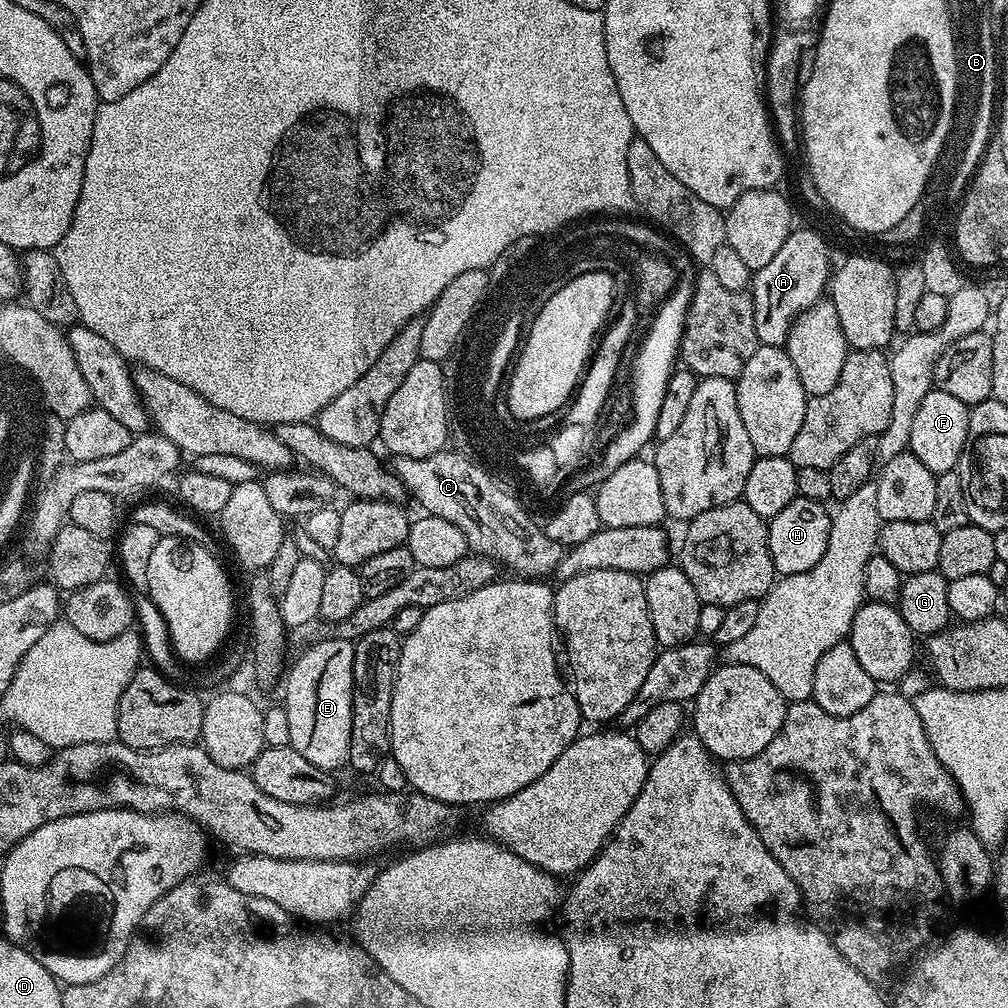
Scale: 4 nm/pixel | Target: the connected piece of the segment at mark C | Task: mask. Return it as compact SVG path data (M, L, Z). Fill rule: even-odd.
M441 450L421 460L395 457L394 473L404 483L407 495L413 496L427 515L454 522L466 534L468 547L475 555L488 556L503 567L505 564L512 571L509 573L520 578L551 577L562 562L565 545L551 540L543 527L532 521L531 514L524 512L515 494L507 492L492 472L484 476L480 469L470 465L468 454L448 451Z

